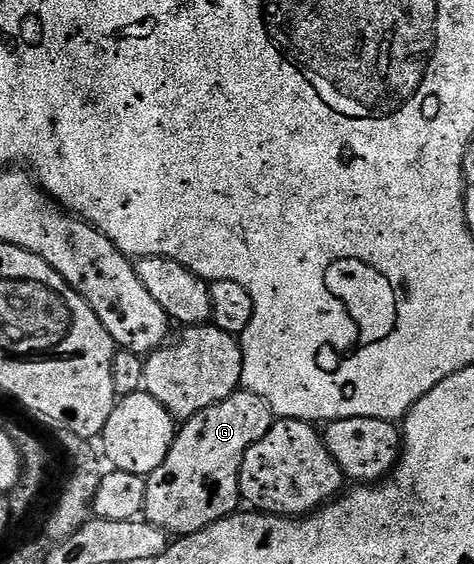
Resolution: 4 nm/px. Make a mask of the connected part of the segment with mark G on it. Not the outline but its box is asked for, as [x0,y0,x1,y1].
[142,391,276,535]

